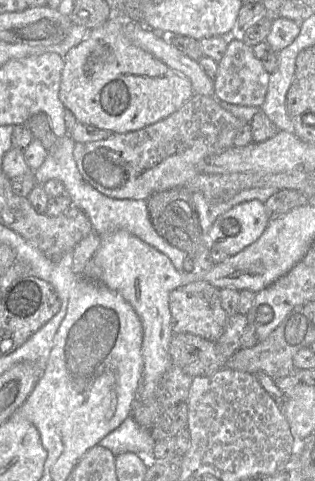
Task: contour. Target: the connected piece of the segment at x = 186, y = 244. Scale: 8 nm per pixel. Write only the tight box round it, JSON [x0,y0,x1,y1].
[147,187,206,259]

